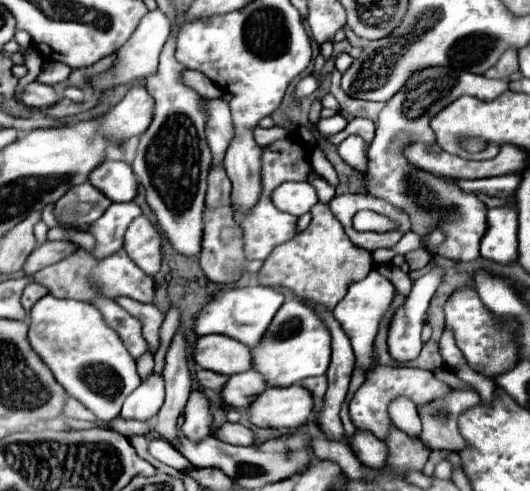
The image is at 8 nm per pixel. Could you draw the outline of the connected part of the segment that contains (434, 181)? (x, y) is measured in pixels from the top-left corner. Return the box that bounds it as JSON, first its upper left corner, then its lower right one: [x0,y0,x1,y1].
[365,66,509,262]

